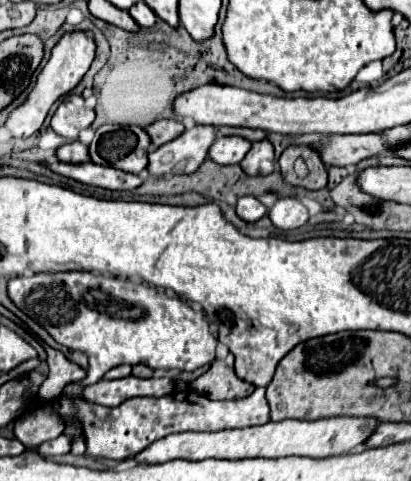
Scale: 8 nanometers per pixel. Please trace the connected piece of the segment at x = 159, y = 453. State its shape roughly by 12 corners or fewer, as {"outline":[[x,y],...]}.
{"outline":[[375,418],[283,420],[181,432],[131,456],[329,458],[363,444]]}

